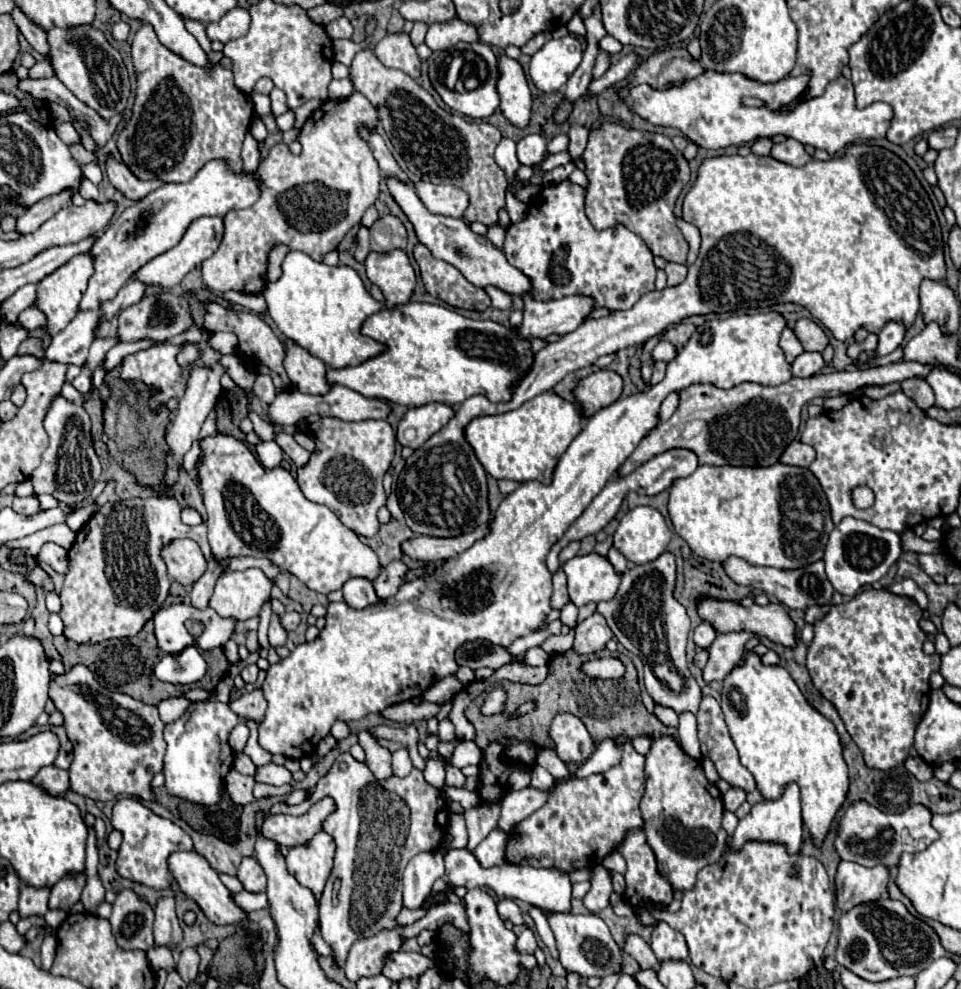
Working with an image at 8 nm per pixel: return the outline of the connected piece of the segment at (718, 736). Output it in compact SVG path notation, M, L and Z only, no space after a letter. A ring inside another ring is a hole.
M703 697L697 711L699 739L703 757L711 759L719 777L725 779L731 787L743 789L745 793L755 789L753 775L739 763L735 743L727 731L723 711L713 697Z

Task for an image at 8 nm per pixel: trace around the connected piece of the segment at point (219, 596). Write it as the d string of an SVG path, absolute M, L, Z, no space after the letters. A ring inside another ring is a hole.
M261 569L225 571L215 585L209 605L221 615L235 621L259 617L261 607L271 599L273 581Z

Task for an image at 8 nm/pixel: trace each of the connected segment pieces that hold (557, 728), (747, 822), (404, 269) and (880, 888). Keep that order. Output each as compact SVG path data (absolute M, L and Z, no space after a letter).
M559 713L549 729L551 739L555 741L555 751L565 763L585 761L593 749L595 743L585 729L585 725L571 713Z
M791 783L783 797L777 801L761 801L751 807L751 813L739 821L733 837L731 837L731 851L739 853L745 843L749 841L765 841L765 843L781 843L787 847L789 855L799 853L803 843L803 819L801 819L801 799L799 799L799 787Z
M395 249L389 253L369 253L365 269L371 283L383 291L387 307L399 307L411 299L415 289L415 271L409 265L405 251Z
M841 861L835 883L837 883L837 905L845 913L859 903L877 901L883 893L887 893L889 869L883 865L863 867L859 863Z

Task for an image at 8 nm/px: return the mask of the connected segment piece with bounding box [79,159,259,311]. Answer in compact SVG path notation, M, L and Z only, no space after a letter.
M213 159L205 163L189 183L167 183L151 191L147 197L125 209L117 221L95 241L91 249L95 257L95 273L89 279L89 287L79 309L97 309L103 301L113 299L121 285L125 285L137 269L141 269L153 257L175 247L195 219L223 217L227 211L251 207L255 199L259 199L257 171L237 173L227 165L225 159Z

